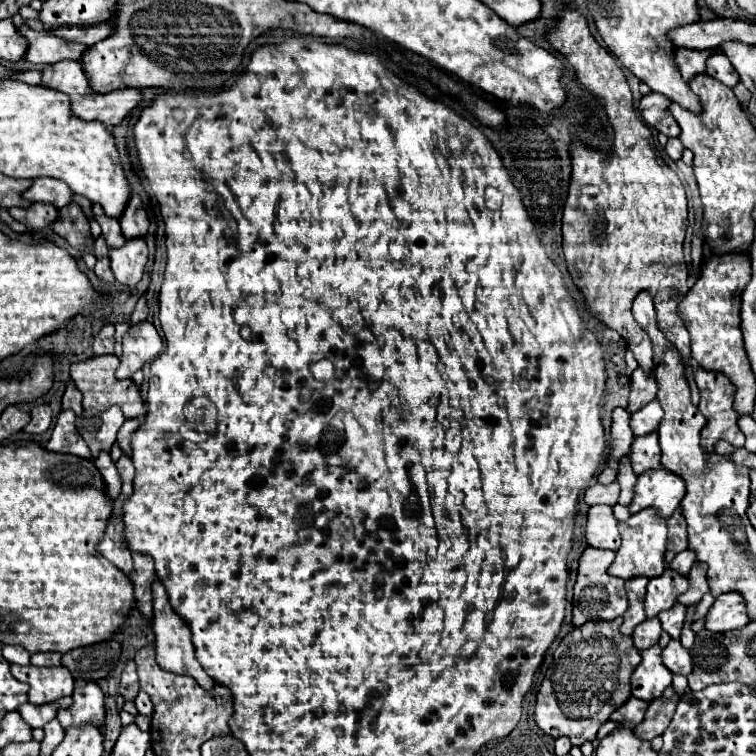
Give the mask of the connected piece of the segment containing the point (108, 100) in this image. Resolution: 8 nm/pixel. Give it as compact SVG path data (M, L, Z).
M59 61L59 63L47 65L43 69L41 77L43 77L43 85L45 87L61 91L61 93L65 93L65 95L71 97L71 111L79 119L83 119L83 121L99 121L105 127L119 125L121 119L125 115L129 115L131 109L141 101L137 89L119 89L119 91L113 91L113 93L107 93L107 95L97 95L95 91L91 91L91 87L87 83L87 77L85 77L83 67L81 67L79 61Z

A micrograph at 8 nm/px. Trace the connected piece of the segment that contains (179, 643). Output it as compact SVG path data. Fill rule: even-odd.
M159 577L153 581L153 631L155 631L155 651L157 651L157 663L161 665L161 669L171 671L171 673L181 673L181 675L191 675L197 679L197 683L203 689L211 689L211 685L215 683L205 669L201 667L201 663L195 657L195 647L191 643L191 631L187 621L183 621L183 617L179 617L169 603L167 591L163 587L163 583L159 581Z

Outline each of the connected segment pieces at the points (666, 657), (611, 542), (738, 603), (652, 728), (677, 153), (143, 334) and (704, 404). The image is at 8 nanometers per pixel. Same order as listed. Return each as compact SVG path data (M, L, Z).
M671 639L671 643L663 649L663 663L671 673L681 673L689 675L691 669L691 655L689 651L681 645L679 639Z
M593 505L587 513L585 537L591 547L617 551L621 545L619 521L609 505Z
M729 591L715 599L713 607L707 613L705 627L709 631L733 631L741 629L749 623L749 615L745 611L745 599L737 591Z
M667 687L661 697L653 699L649 703L649 707L647 707L645 719L635 727L637 737L641 737L645 741L651 741L653 737L661 735L667 729L673 713L675 713L675 707L677 707L679 699L681 697L679 697L679 693L673 687Z
M671 137L671 139L667 141L667 145L665 145L665 151L667 151L667 155L669 155L673 161L677 161L677 159L681 157L683 145L681 145L681 141L679 141L677 137Z
M141 321L129 327L123 335L123 355L117 369L117 379L129 379L135 371L155 359L163 351L163 341L157 329L149 321Z
M701 367L695 371L695 383L697 383L699 395L701 395L699 411L707 417L707 425L701 431L701 445L705 447L705 451L713 451L713 445L715 445L717 439L725 439L733 447L743 447L745 435L741 433L741 429L737 425L739 413L733 409L733 399L735 399L735 393L737 393L735 385L729 381L727 375L717 373L717 371L705 371Z

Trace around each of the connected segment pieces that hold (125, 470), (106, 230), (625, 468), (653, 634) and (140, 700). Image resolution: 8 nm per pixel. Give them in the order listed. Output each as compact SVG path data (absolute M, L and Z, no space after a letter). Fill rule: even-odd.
M123 453L121 459L117 461L117 469L119 469L121 477L123 477L123 491L121 491L121 495L123 497L129 497L129 493L133 491L133 473L135 473L133 463L131 463L131 457Z
M93 203L93 219L101 225L103 229L103 237L107 241L109 247L121 247L125 243L125 237L121 233L121 227L119 227L119 221L115 217L107 217L103 207Z
M625 455L619 463L619 473L617 473L617 481L621 485L621 497L619 497L619 503L621 505L629 505L631 499L633 499L633 493L635 493L635 483L637 483L637 475L631 467L631 461L629 457Z
M657 617L653 619L645 619L641 625L635 627L633 631L633 643L639 651L655 645L659 641L659 635L661 635L661 621Z
M139 691L137 697L134 700L135 706L140 714L151 716L153 713L153 703L150 696L144 691Z

